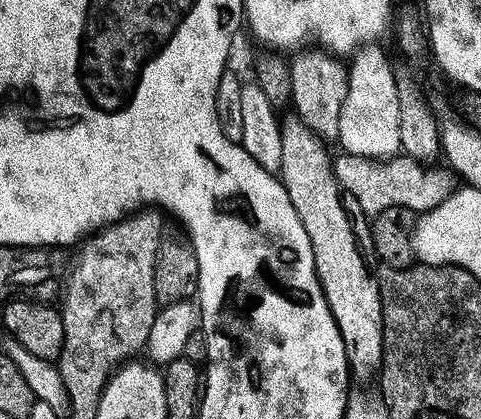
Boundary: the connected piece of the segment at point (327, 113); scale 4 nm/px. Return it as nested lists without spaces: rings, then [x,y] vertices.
[[[320,47],[306,49],[301,61],[292,61],[292,99],[291,108],[300,122],[314,130],[316,135],[330,141],[339,138],[338,124],[341,118],[342,103],[348,90],[347,64],[337,56]]]

